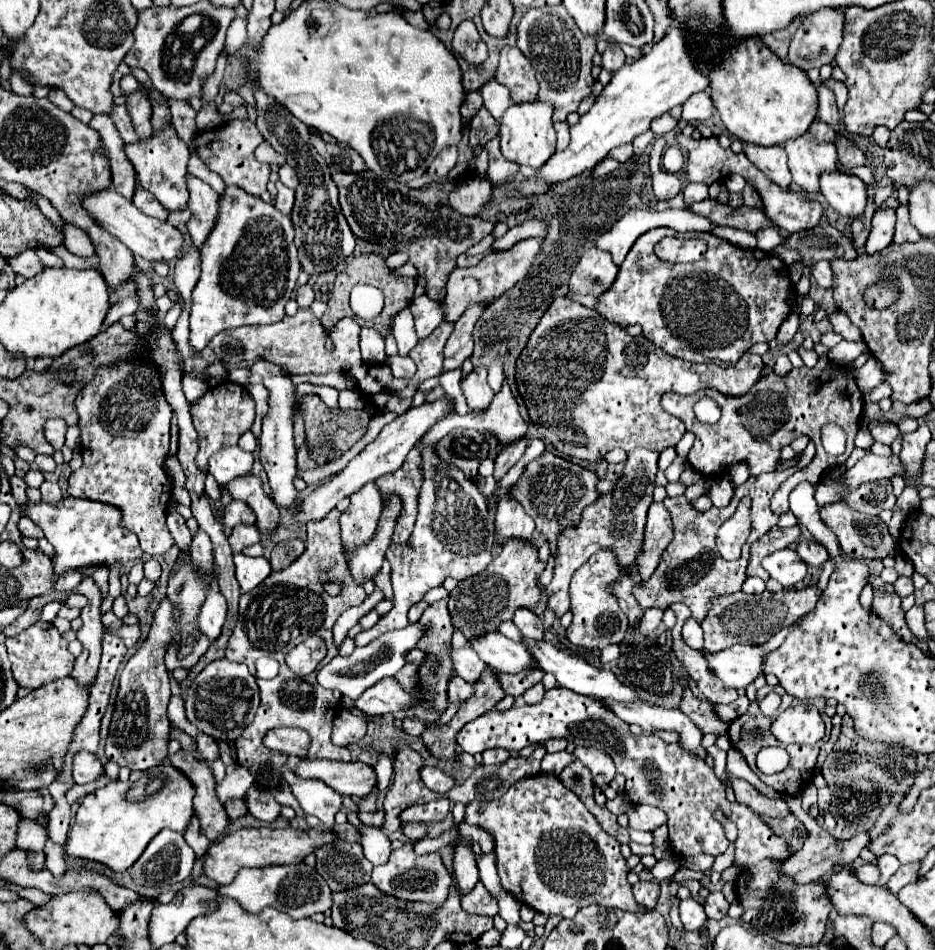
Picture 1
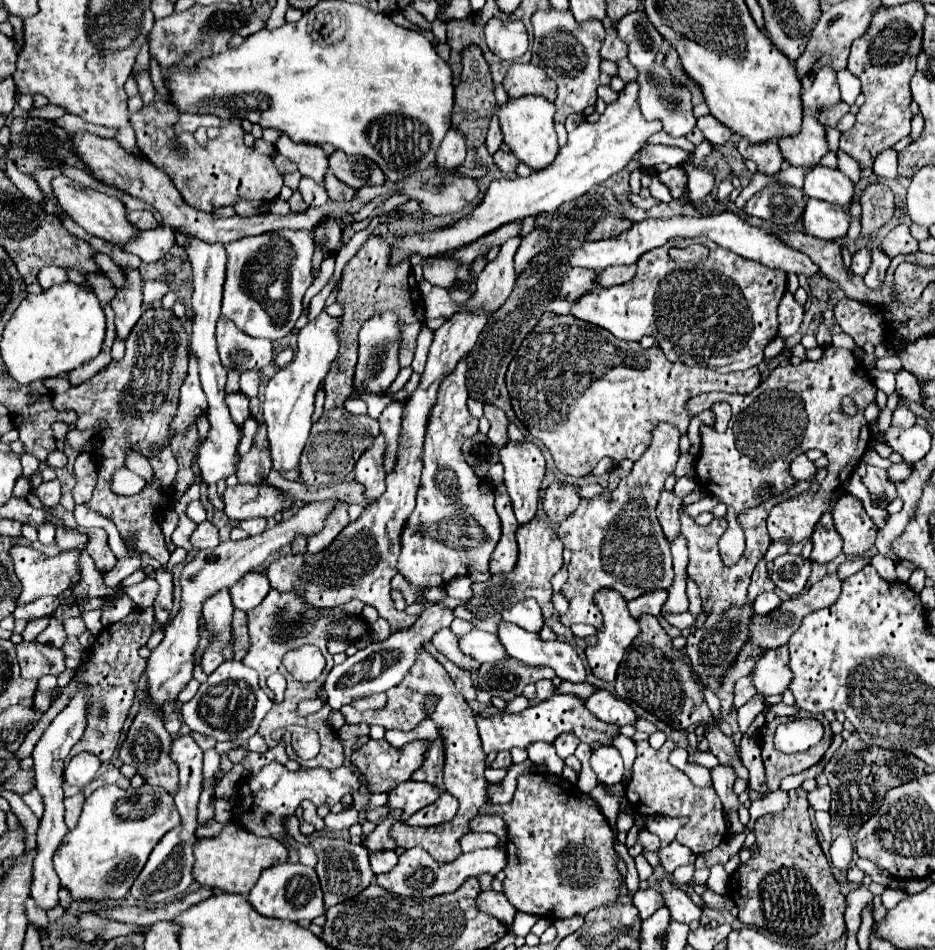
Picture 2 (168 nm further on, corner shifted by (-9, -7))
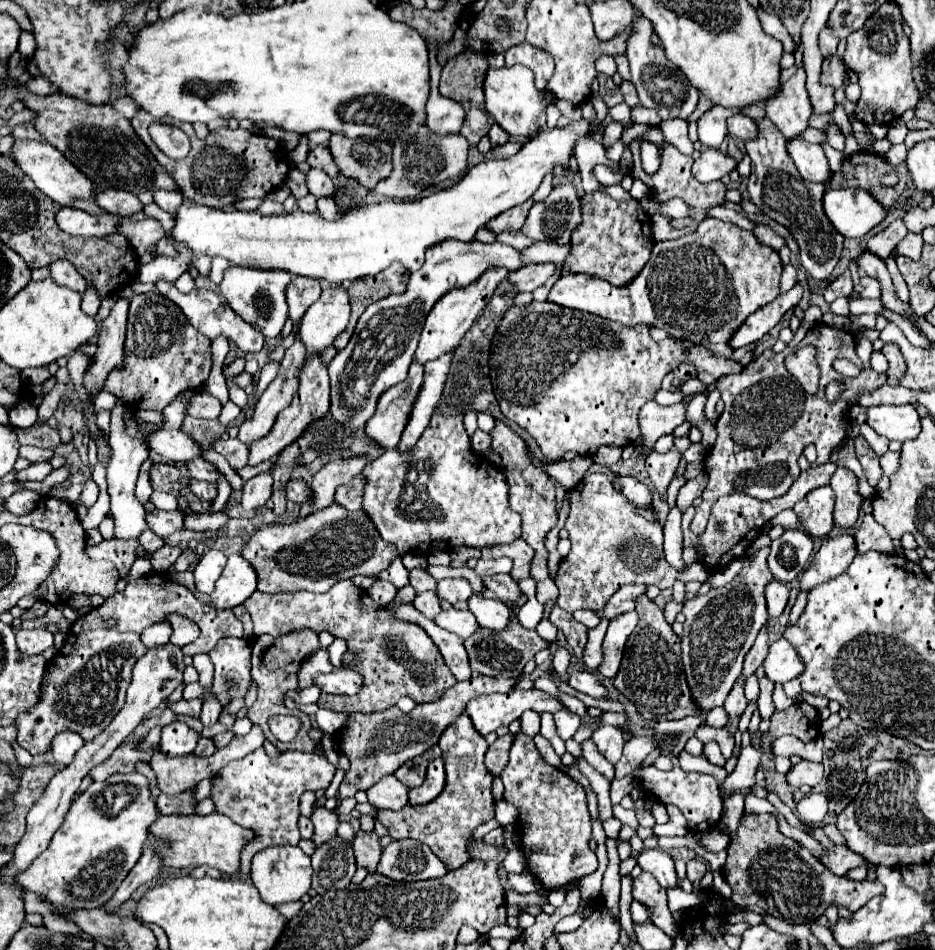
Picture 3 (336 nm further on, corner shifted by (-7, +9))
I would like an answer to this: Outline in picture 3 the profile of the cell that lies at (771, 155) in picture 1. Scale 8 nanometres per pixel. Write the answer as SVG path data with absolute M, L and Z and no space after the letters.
M734 114L728 118L728 134L742 140L750 140L752 136L756 136L756 124L748 116Z

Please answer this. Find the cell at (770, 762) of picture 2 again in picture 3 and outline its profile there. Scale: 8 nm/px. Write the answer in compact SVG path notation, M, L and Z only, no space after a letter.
M798 702L782 712L774 712L770 718L770 730L768 734L762 736L762 748L766 754L772 756L770 752L770 742L782 734L790 734L790 736L798 736L798 740L802 742L812 742L818 732L820 732L820 718L818 712L806 704L806 702Z

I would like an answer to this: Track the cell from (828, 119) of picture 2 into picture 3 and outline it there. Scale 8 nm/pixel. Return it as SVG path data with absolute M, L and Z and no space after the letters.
M838 54L826 56L824 64L822 64L822 82L830 84L834 88L840 88L844 82L844 70L846 70L844 62Z

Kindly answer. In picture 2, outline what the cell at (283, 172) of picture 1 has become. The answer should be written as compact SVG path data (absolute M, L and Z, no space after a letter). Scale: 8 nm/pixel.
M302 178L298 190L300 190L304 202L310 204L310 206L322 206L322 204L326 204L326 200L328 200L326 188L320 186L320 184L316 184L316 182L310 180L310 178Z

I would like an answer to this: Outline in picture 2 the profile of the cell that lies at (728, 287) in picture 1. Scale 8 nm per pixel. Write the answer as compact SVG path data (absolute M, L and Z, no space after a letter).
M706 240L710 256L694 264L678 264L666 252L666 246L654 248L638 260L638 272L630 284L614 288L598 288L576 300L572 316L592 322L610 330L620 340L640 340L644 334L654 336L664 354L672 362L688 366L714 368L718 372L746 370L758 366L764 360L764 348L778 336L778 304L786 292L786 272L770 270L762 264L754 264L726 248L720 248L712 240Z

